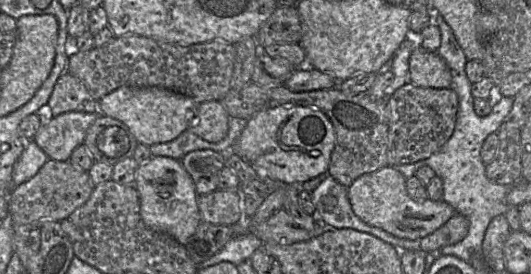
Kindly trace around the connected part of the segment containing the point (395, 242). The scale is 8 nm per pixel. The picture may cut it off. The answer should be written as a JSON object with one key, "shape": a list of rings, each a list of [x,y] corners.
{"shape":[[[328,176],[312,192],[316,217],[326,228],[348,228],[368,233],[376,238],[404,250],[421,250],[420,240],[408,240],[363,222],[352,210],[348,188]]]}

